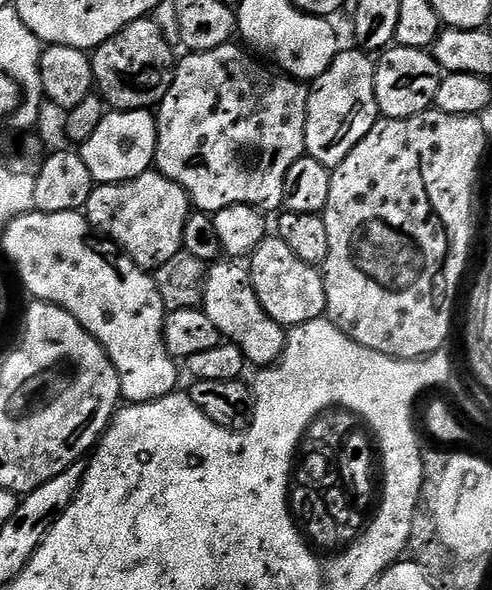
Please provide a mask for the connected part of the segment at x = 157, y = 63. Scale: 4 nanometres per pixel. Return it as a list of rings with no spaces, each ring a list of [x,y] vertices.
[[[153,18],[135,20],[125,26],[113,38],[105,41],[101,47],[90,53],[91,69],[95,75],[95,88],[98,95],[103,97],[108,109],[120,112],[141,112],[154,109],[169,94],[169,86],[175,77],[177,56],[174,56],[173,45],[161,34],[157,22]]]

